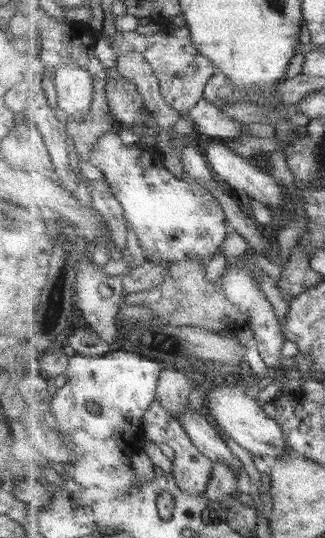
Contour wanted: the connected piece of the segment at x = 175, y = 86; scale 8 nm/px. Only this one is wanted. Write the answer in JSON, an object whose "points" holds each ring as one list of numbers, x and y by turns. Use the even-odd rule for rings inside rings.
{"points":[[184,26,174,33,156,33,143,35,133,31,116,31,113,37,106,37,111,48,118,56,131,51,140,51,145,61,149,63,153,74,159,80,159,89,165,103,178,114,185,116,203,99,206,84,219,73,215,63,197,48,191,29]]}

